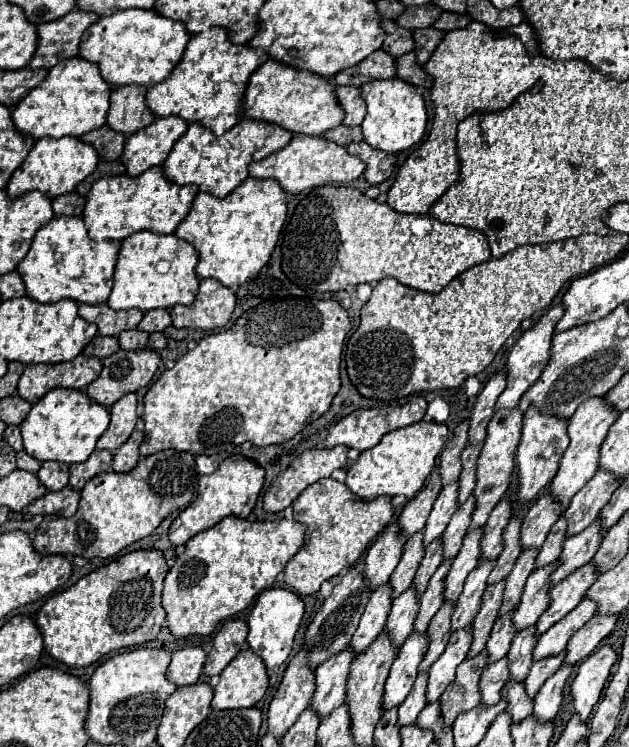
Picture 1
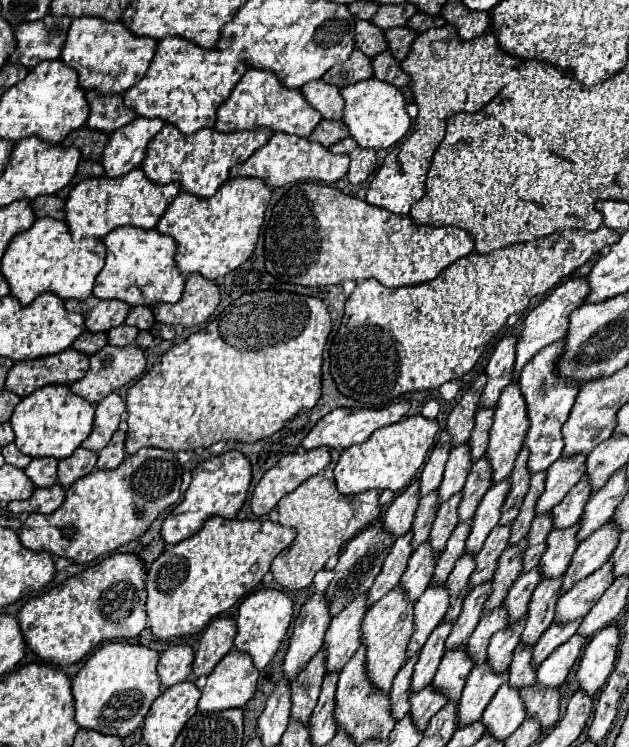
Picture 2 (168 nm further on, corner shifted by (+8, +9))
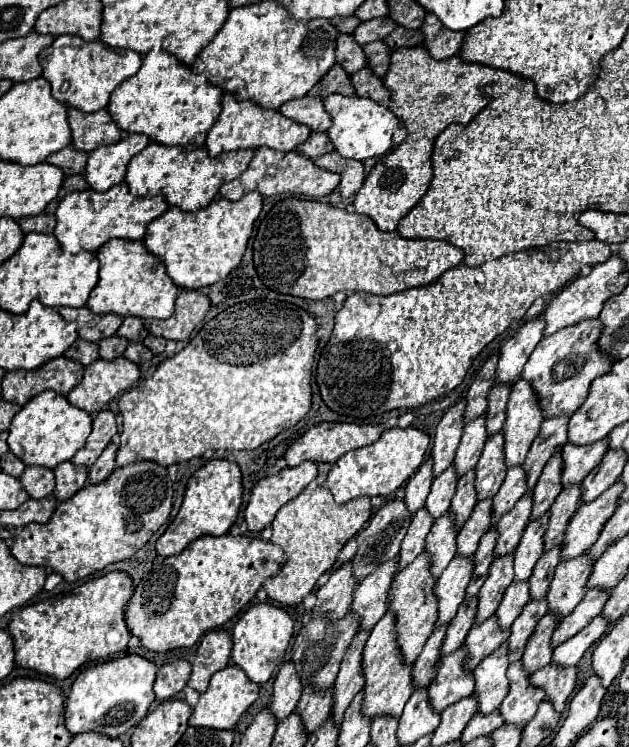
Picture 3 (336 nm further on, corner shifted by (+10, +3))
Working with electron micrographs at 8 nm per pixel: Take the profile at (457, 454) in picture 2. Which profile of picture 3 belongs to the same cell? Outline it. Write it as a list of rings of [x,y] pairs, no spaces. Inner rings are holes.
[[[481,414],[473,422],[467,422],[467,426],[463,430],[461,444],[459,444],[457,456],[455,456],[455,468],[457,468],[459,476],[463,476],[467,470],[471,470],[477,464],[485,440],[487,440],[485,414]]]

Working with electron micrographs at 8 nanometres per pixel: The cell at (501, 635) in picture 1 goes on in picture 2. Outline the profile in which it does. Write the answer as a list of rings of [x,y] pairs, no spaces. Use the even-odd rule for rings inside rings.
[[[533,568],[531,572],[521,574],[509,588],[503,600],[503,608],[507,608],[507,626],[515,624],[515,620],[521,620],[527,614],[527,604],[535,586],[539,584],[539,578],[539,568]]]

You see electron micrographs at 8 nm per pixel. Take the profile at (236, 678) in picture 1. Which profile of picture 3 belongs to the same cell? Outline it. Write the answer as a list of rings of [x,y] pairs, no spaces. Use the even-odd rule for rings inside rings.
[[[229,664],[227,668],[223,668],[221,672],[217,672],[211,678],[207,692],[203,692],[199,696],[199,702],[189,718],[189,724],[197,726],[197,728],[201,726],[201,728],[213,728],[213,730],[231,730],[239,722],[243,712],[257,700],[259,690],[261,690],[259,684],[249,682],[249,678],[245,676],[245,672],[239,666]]]

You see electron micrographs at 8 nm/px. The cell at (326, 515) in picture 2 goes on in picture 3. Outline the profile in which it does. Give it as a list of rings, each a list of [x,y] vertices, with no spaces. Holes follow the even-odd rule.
[[[305,488],[295,500],[287,502],[275,516],[269,542],[277,544],[285,552],[285,562],[275,578],[265,580],[263,588],[267,596],[283,606],[297,606],[315,588],[321,574],[331,570],[337,554],[349,538],[365,528],[371,518],[371,504],[367,496],[355,498],[347,504],[335,504],[329,488]]]

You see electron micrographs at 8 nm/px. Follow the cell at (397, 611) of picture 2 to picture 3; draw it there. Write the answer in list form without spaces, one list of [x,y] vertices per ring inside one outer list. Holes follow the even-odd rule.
[[[421,554],[415,558],[405,570],[401,570],[395,576],[393,588],[391,588],[391,600],[389,608],[395,612],[397,618],[397,642],[401,652],[405,654],[407,662],[415,662],[417,654],[421,654],[429,634],[433,632],[433,622],[437,622],[437,596],[433,594],[433,582],[435,578],[429,576],[429,554]],[[425,574],[427,574],[427,588],[425,588]]]

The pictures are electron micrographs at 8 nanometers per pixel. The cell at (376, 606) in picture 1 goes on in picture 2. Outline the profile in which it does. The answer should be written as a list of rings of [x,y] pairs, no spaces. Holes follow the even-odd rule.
[[[407,532],[405,536],[395,540],[389,556],[383,562],[381,572],[377,574],[371,590],[367,592],[367,608],[371,608],[371,604],[379,602],[379,598],[383,598],[387,590],[391,590],[399,584],[399,578],[407,566],[409,556],[411,556],[411,532]]]

